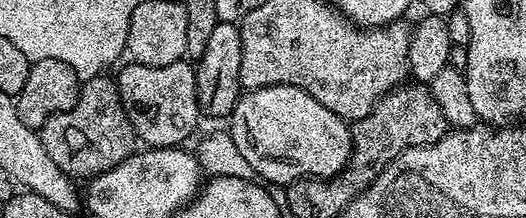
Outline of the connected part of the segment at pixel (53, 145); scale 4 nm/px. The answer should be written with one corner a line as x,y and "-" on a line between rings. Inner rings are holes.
100,75
84,82
75,107
71,107
71,111
51,115
51,119
47,119
47,123
41,125
39,136
47,155
51,155
55,167
62,169
71,179
78,179
77,177
92,179
103,171
119,167
119,163
123,163
123,159
131,156
139,145
139,138
133,132
132,123
127,119
127,111
123,111
121,106
117,82
109,75

